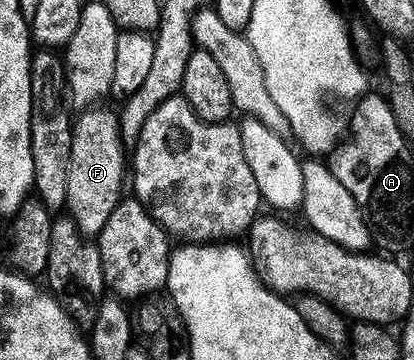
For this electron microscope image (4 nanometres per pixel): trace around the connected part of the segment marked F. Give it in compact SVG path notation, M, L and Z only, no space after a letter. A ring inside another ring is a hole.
M100 111L98 113L86 113L75 120L72 159L69 163L68 199L66 200L67 212L74 218L83 234L94 239L102 233L108 225L108 220L115 213L124 199L122 191L124 181L128 179L128 151L124 149L122 141L124 127L121 118L116 112Z

